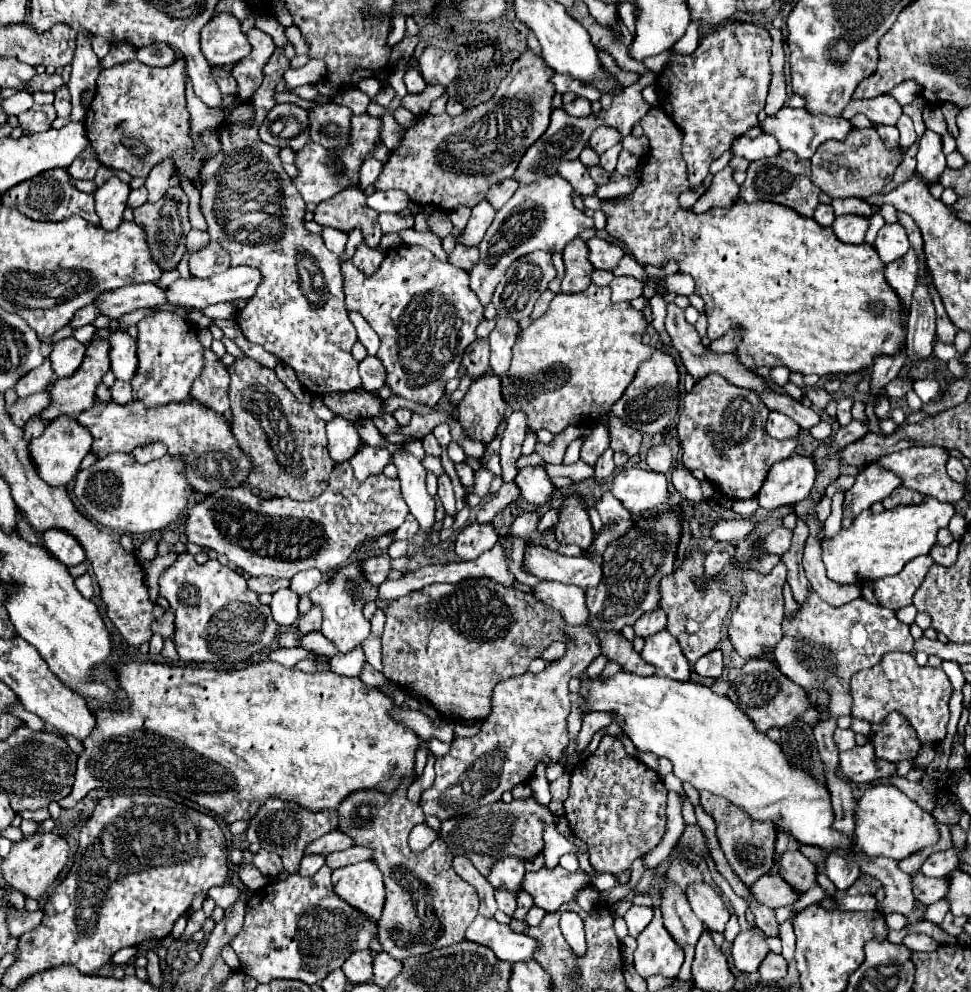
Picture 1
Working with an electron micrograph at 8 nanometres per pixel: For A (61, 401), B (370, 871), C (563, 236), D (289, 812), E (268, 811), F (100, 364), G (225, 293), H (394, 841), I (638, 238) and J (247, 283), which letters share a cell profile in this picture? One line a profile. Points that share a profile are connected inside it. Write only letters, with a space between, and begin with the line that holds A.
A F
B
C
D E
G J
H
I

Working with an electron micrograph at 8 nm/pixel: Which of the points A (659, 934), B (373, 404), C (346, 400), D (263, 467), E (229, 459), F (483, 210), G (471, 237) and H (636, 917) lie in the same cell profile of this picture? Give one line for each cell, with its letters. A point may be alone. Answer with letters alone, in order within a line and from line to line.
A
B C
D
E
F G
H

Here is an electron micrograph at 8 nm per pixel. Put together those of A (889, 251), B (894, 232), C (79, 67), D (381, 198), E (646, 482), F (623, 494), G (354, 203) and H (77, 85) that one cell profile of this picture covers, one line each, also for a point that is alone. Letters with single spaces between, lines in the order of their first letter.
A B
C H
D
E F
G

